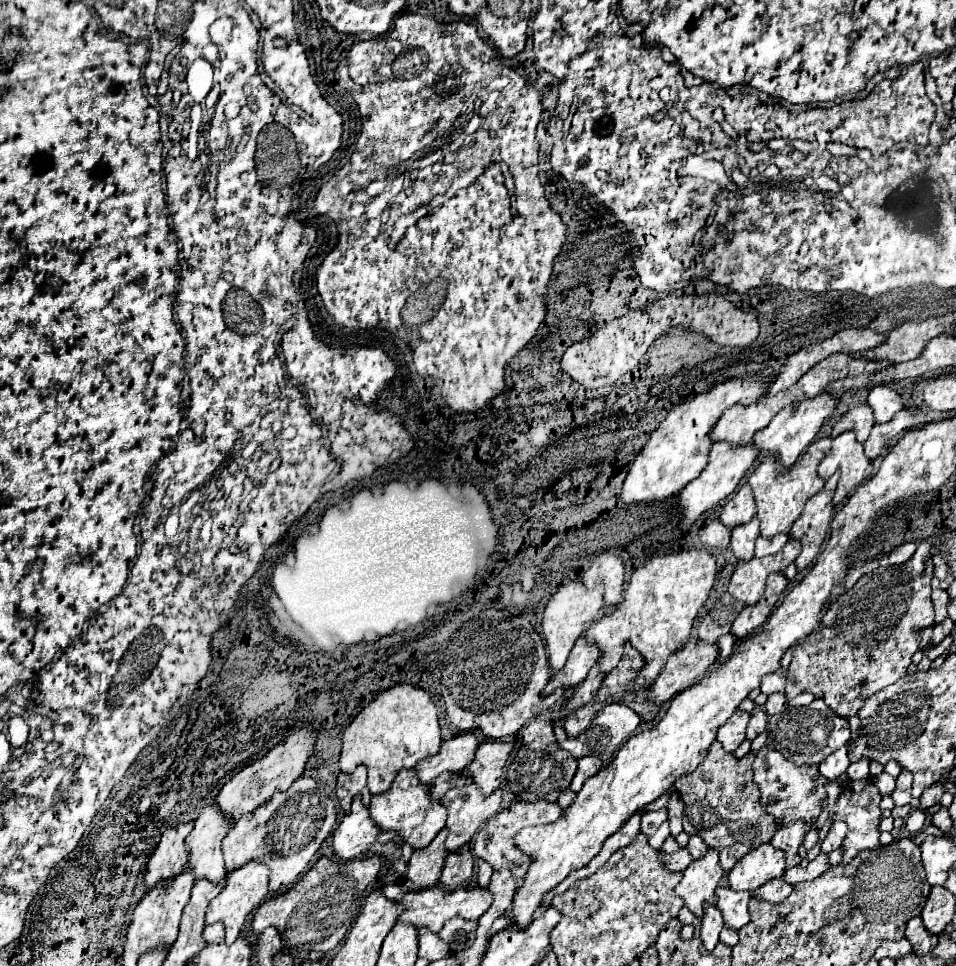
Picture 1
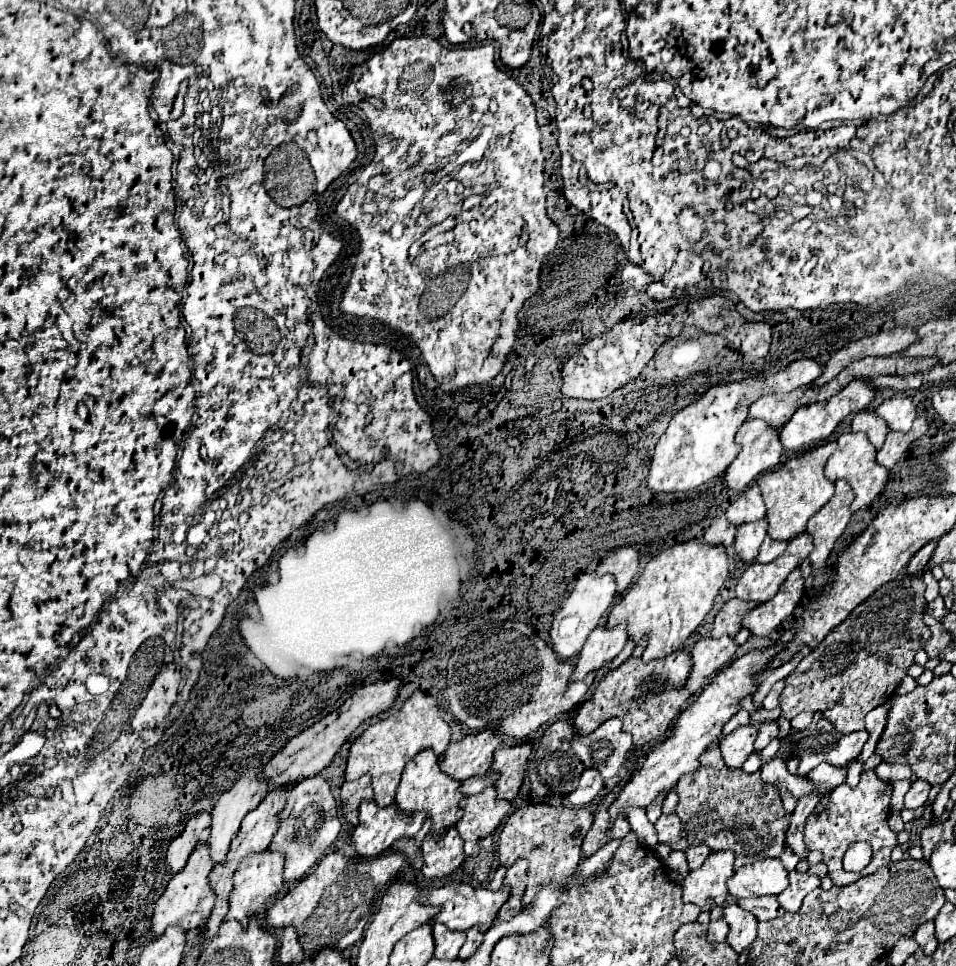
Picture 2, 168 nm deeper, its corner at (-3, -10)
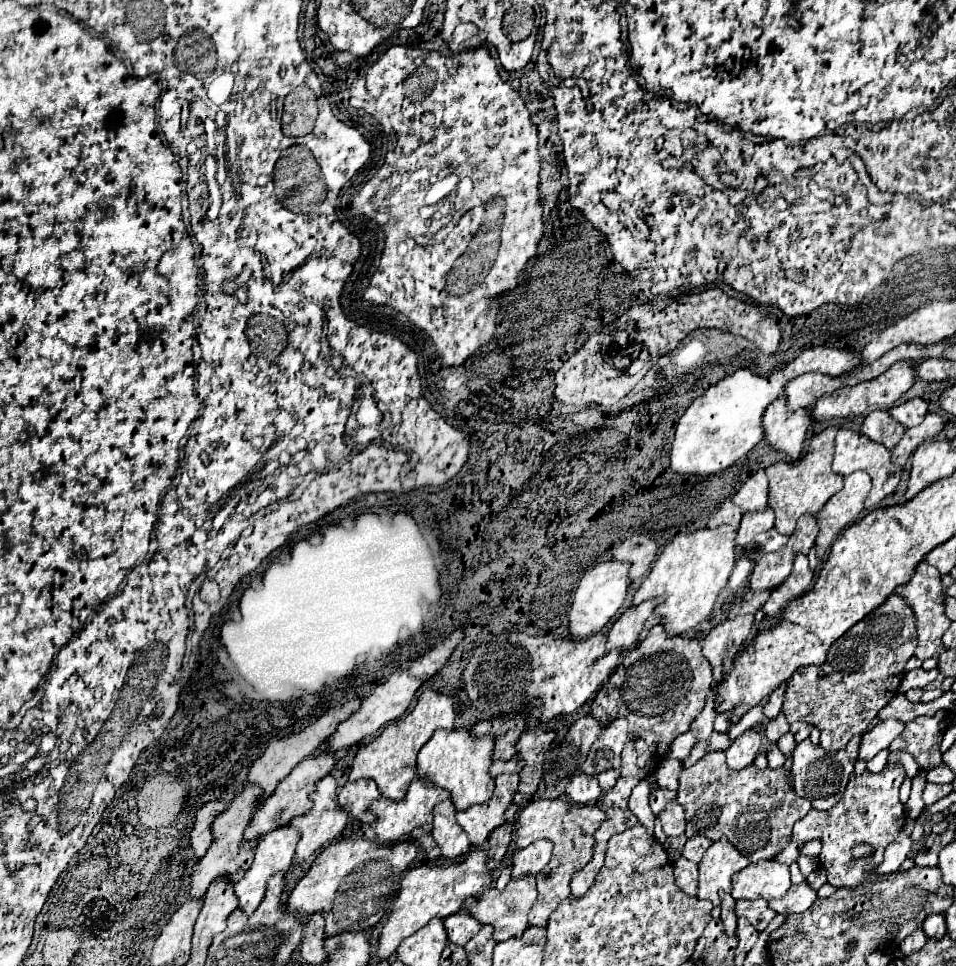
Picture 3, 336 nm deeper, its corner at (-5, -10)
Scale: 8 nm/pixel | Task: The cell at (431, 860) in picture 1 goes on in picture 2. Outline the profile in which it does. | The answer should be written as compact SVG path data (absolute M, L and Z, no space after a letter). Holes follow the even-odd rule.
M455 827L443 833L429 831L421 843L421 851L425 857L421 873L427 879L447 877L465 861L463 839L459 837Z

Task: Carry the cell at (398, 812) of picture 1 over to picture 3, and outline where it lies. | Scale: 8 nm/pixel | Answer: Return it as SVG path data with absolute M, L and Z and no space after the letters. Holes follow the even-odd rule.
M437 729L433 737L423 745L417 755L415 775L427 783L439 785L451 793L451 803L457 811L465 811L469 805L485 803L493 795L493 779L489 777L489 767L493 751L493 737L485 735L473 739L469 731L445 731Z

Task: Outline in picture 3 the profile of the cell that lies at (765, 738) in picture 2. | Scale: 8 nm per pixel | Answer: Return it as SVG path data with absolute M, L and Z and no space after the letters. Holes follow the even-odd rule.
M779 713L775 719L771 719L765 727L765 737L769 739L769 743L775 743L781 735L785 735L789 731L789 723L785 721L785 715Z

